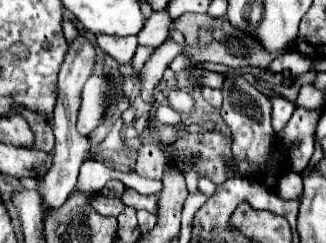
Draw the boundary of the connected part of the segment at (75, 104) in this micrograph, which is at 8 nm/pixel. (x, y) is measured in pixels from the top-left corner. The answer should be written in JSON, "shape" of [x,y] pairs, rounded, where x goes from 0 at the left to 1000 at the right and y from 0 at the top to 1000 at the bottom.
{"shape":[[[236,140],[236,156],[212,181],[212,206],[199,222],[193,272],[181,288],[181,412],[163,461],[163,543],[169,543],[169,634],[163,634],[163,691],[144,708],[126,757],[126,831],[132,831],[132,881],[175,864],[199,840],[212,798],[230,774],[236,724],[242,724],[242,683],[261,658],[261,634],[279,609],[279,576],[267,560],[248,560],[230,527],[236,510],[236,444],[242,444],[242,403],[248,403],[248,362],[267,337],[267,321],[285,305],[291,280],[291,189],[255,148]]]}

